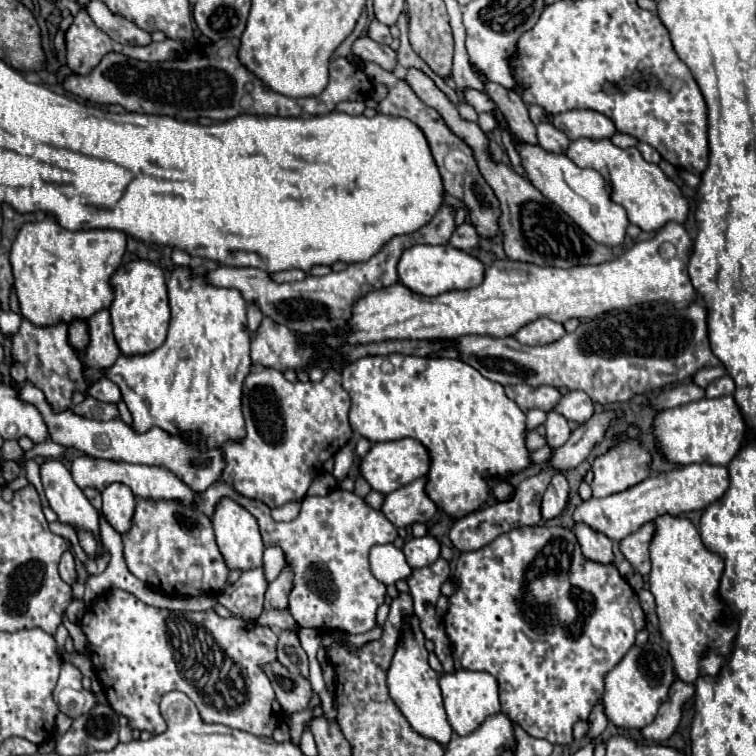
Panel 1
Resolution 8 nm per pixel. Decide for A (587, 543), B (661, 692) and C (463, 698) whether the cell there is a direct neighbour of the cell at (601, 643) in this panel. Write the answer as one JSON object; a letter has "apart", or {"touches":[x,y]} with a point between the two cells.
{"A":{"touches":[585,556]},"B":{"touches":[612,668]},"C":{"touches":[489,674]}}

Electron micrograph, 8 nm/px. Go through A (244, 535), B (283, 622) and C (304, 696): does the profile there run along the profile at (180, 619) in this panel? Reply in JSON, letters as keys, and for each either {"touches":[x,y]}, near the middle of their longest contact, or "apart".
{"A":"apart","B":{"touches":[267,626]},"C":{"touches":[272,684]}}

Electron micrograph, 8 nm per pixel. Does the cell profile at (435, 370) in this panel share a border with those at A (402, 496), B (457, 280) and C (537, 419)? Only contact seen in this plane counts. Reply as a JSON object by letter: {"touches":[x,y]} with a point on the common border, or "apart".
{"A":{"touches":[428,496]},"B":"apart","C":{"touches":[525,421]}}

